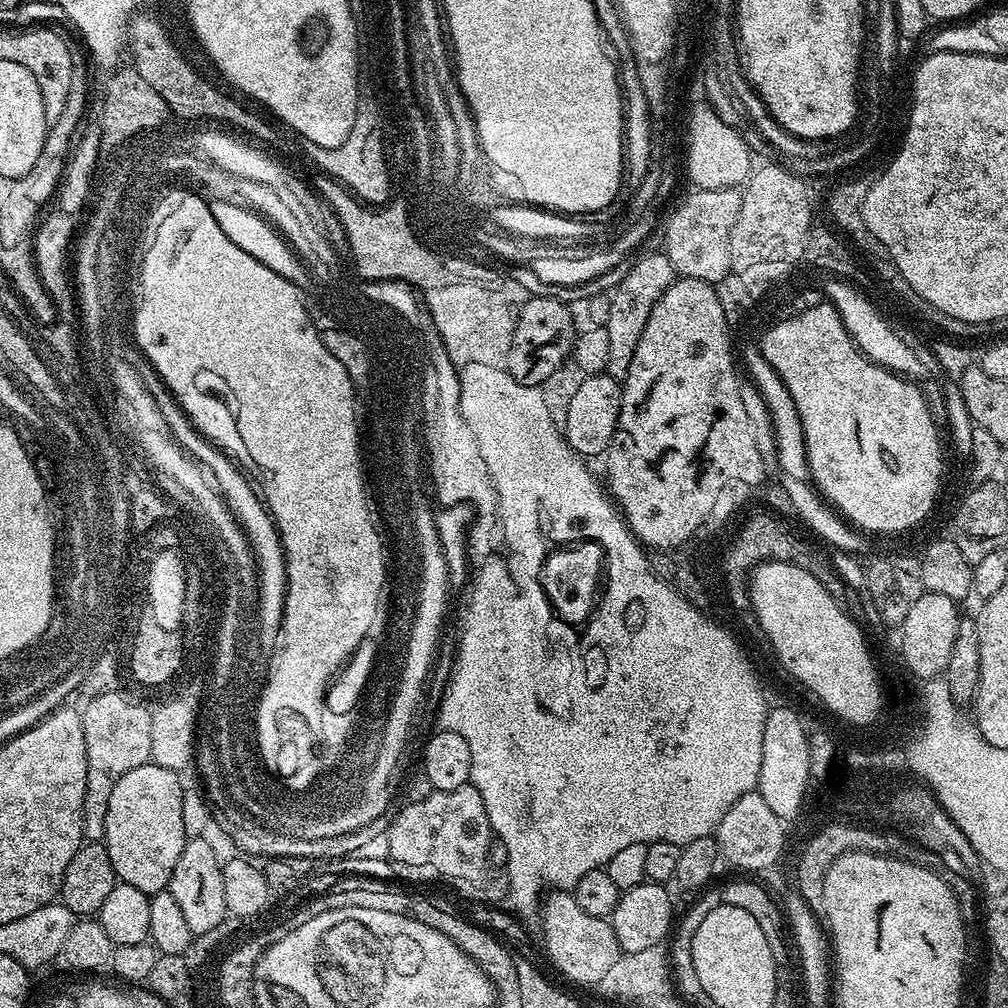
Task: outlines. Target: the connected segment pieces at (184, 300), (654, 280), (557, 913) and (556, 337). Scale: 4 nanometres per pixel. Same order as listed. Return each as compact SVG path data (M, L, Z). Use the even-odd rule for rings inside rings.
M182 195L175 203L175 212L164 220L164 228L160 228L158 236L158 254L148 254L148 260L144 260L144 304L140 304L138 313L140 343L147 349L149 362L163 378L166 387L172 391L172 396L180 403L181 410L192 419L194 427L207 440L212 441L225 456L235 461L253 481L260 480L258 488L268 511L272 513L272 519L276 522L276 529L280 532L280 541L284 547L284 565L292 578L287 623L282 633L280 653L274 661L271 683L268 684L268 698L277 710L278 706L296 708L298 698L302 702L302 712L306 714L306 718L312 720L318 715L322 691L328 691L329 685L339 676L341 669L352 657L352 646L360 640L360 636L365 636L365 629L371 629L370 622L378 620L378 611L382 606L379 544L376 543L376 536L373 536L368 511L365 511L360 468L357 467L356 434L353 425L358 419L358 396L352 380L342 362L338 362L338 358L334 358L334 354L326 350L323 335L312 323L300 288L286 278L274 274L274 270L262 266L262 262L246 254L246 250L234 246L234 242L226 238L222 226L218 226L209 201L200 196ZM298 656L304 662L302 676L296 676Z
M660 250L634 261L632 269L628 268L623 275L622 282L618 283L607 297L608 317L602 320L610 350L606 371L618 381L623 381L630 370L630 362L634 358L638 338L642 338L642 330L646 328L646 322L650 318L650 310L654 310L658 298L662 298L662 294L678 276L672 268L670 258Z
M556 890L547 895L540 912L541 935L553 964L568 978L586 986L593 986L596 978L604 976L623 955L621 944L613 930L612 923L603 916L586 914L576 902L575 895Z
M533 295L522 306L520 324L516 328L514 339L510 344L510 353L507 355L507 362L505 364L505 369L510 372L511 376L518 383L539 387L543 385L546 378L550 378L550 374L554 374L554 370L558 370L560 364L565 363L569 359L572 350L572 341L574 339L571 310L573 309L560 298L551 300L548 296L536 295Z

